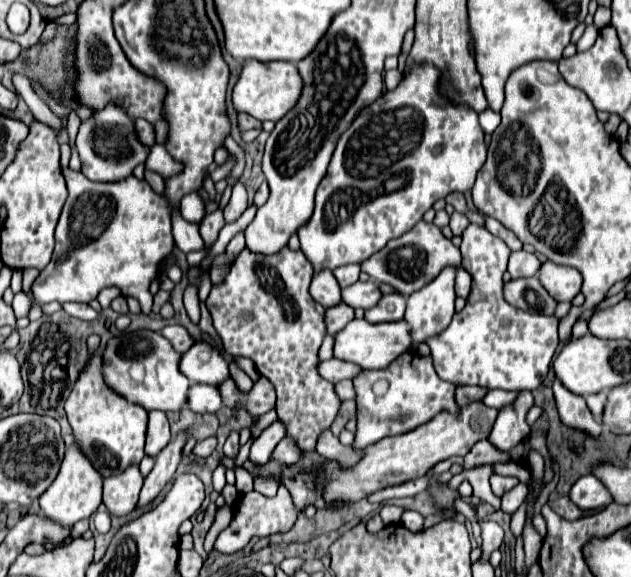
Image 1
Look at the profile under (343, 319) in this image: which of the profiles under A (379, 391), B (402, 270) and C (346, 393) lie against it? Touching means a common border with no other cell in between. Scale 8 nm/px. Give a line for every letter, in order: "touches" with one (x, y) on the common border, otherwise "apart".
A: apart
B: apart
C: apart

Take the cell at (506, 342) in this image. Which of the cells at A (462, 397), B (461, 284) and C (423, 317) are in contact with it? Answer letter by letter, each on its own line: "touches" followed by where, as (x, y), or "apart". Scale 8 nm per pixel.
A: touches (473, 385)
B: touches (470, 277)
C: touches (443, 329)

